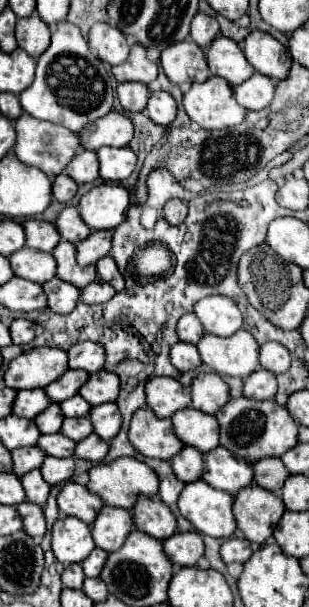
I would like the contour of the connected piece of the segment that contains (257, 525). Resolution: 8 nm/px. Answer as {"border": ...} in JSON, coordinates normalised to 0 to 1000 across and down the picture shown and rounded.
{"border":[[[825,797],[773,807],[754,830],[767,870],[806,893],[832,896],[851,896],[883,880],[916,843],[922,830],[909,817]]]}

